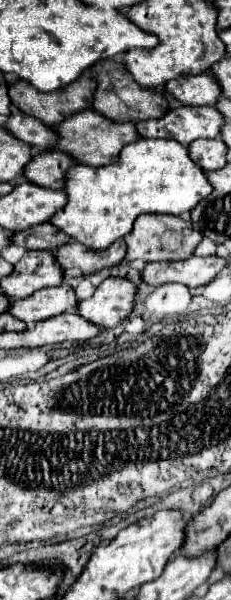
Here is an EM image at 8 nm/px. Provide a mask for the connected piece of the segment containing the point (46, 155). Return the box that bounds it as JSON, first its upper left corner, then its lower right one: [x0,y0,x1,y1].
[23,152,75,190]

